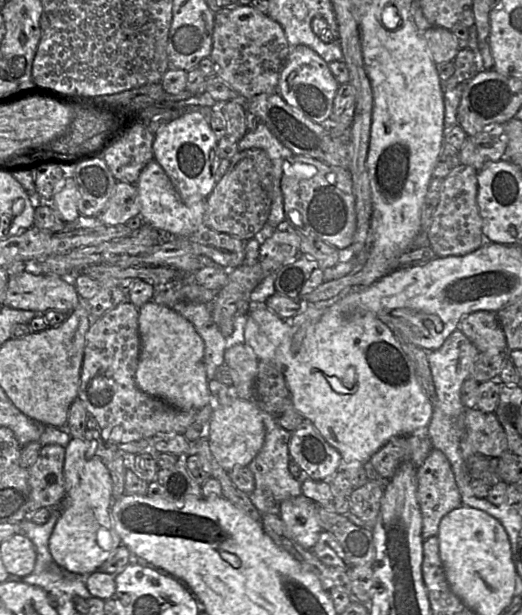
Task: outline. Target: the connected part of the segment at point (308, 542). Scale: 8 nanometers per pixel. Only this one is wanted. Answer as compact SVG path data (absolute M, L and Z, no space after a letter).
M303 494L281 503L280 517L288 532L307 550L317 543L323 530L319 522L318 506L321 505Z

